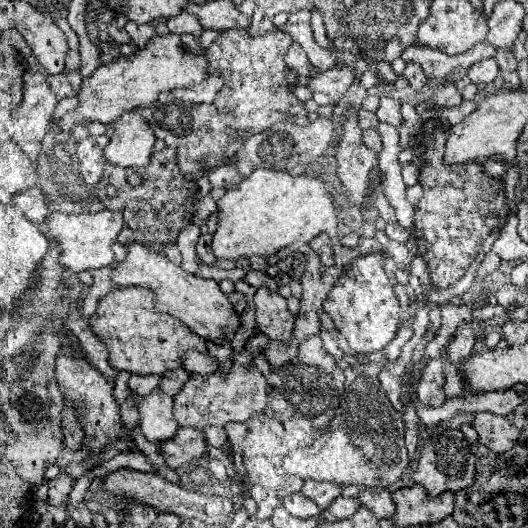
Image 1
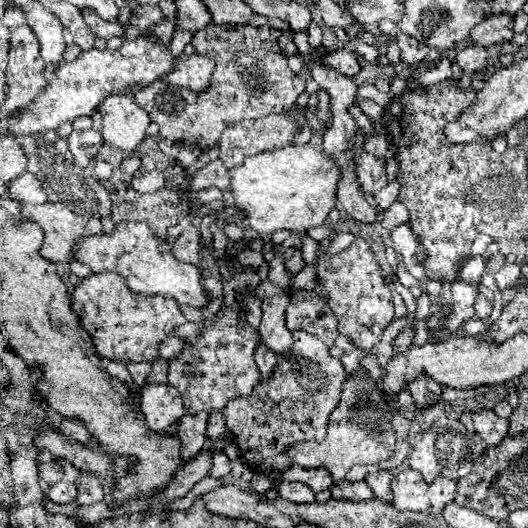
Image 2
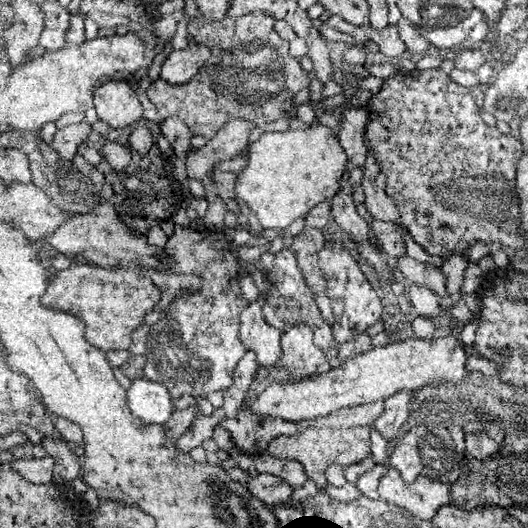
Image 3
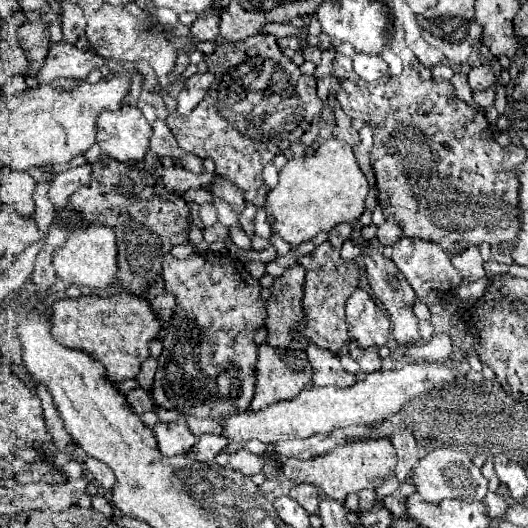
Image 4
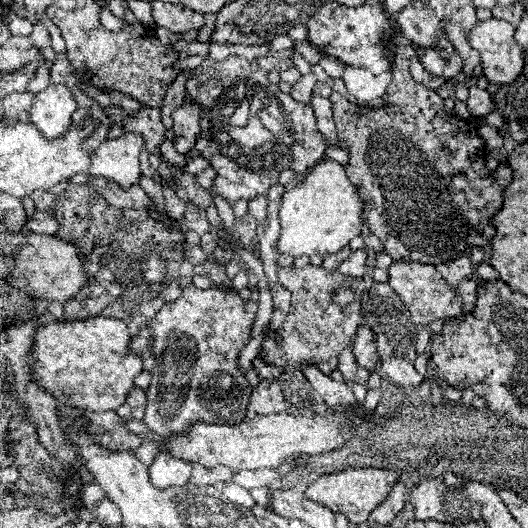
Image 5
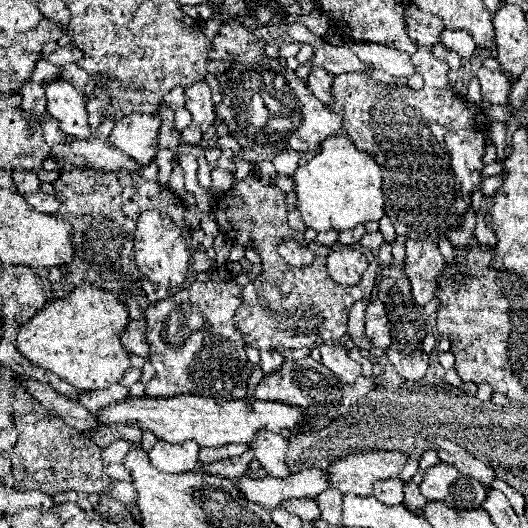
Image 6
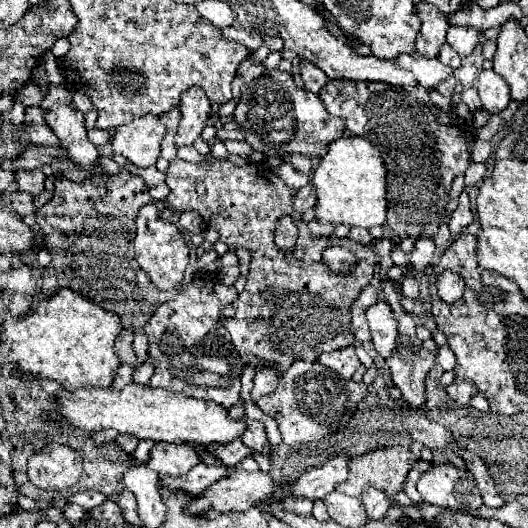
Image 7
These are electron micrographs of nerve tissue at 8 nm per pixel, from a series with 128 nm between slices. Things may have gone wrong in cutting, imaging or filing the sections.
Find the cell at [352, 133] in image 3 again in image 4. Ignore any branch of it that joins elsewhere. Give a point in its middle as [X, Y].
[343, 126]

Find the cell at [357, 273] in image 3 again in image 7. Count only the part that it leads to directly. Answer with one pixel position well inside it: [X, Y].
[385, 329]

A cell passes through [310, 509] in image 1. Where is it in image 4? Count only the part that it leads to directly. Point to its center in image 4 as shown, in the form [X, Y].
[288, 510]

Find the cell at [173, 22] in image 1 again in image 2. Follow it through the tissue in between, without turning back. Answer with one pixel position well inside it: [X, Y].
[193, 16]

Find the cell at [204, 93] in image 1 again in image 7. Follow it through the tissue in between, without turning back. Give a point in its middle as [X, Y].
[196, 109]

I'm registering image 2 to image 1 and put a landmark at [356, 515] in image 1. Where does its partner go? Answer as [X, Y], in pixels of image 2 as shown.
[351, 500]

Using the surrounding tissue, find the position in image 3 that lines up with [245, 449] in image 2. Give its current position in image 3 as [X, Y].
[229, 440]

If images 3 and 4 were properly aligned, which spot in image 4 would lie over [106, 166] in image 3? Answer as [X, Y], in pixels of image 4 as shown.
[118, 194]

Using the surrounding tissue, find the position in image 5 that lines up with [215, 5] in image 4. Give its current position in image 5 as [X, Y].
[203, 29]

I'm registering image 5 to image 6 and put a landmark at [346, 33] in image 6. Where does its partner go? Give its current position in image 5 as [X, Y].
[335, 55]

